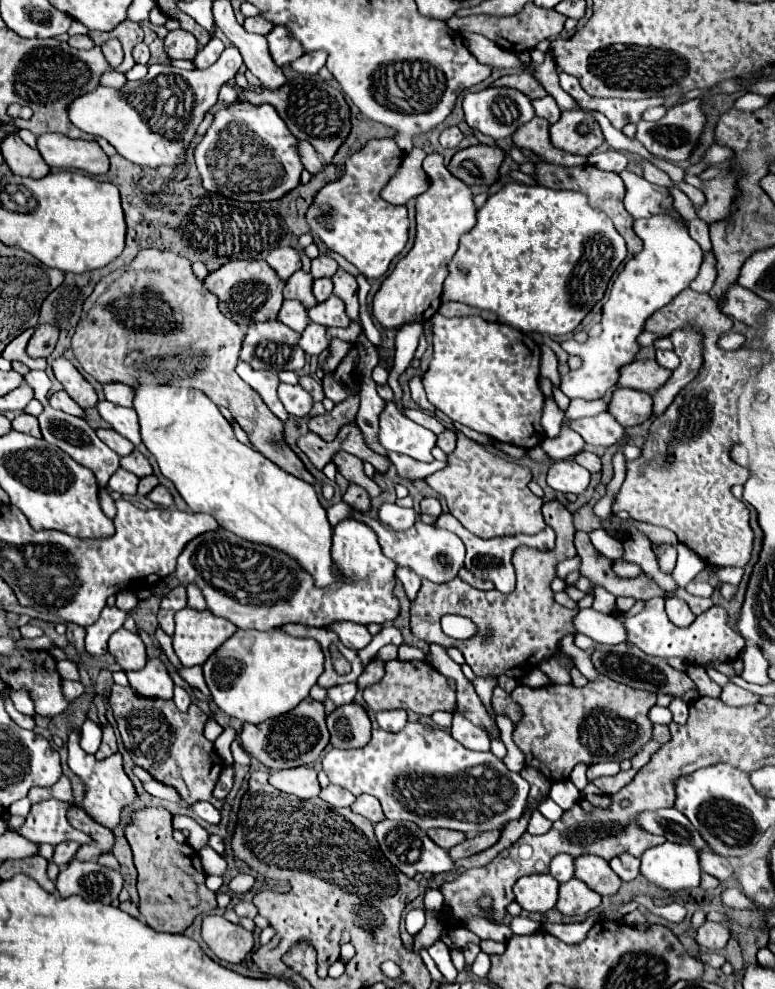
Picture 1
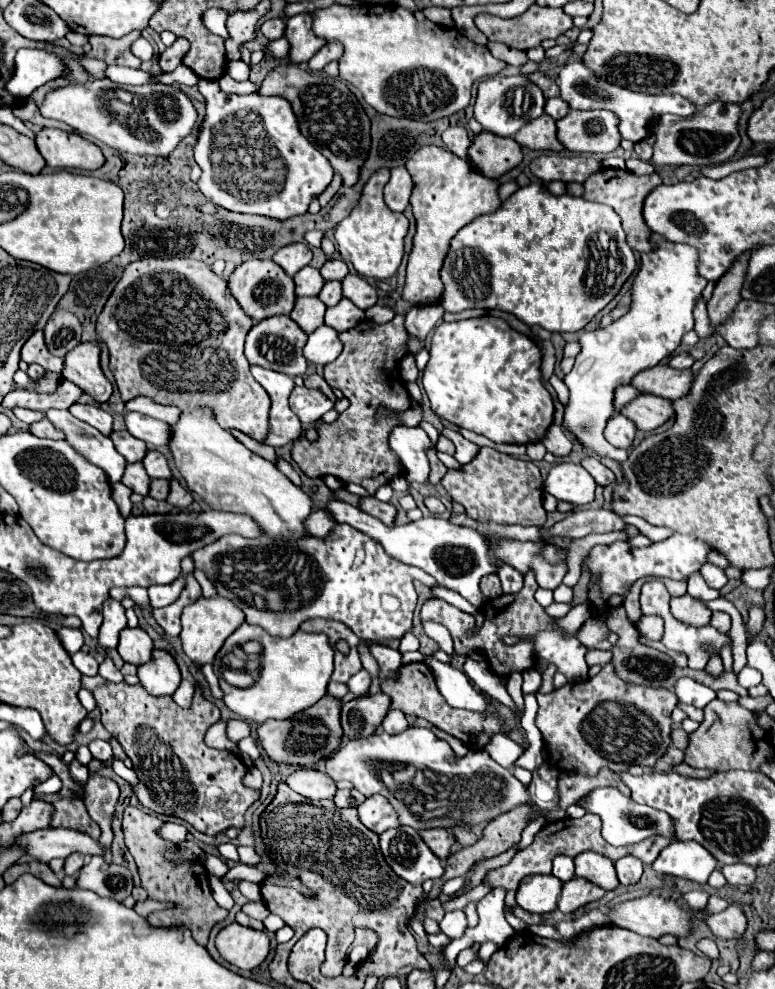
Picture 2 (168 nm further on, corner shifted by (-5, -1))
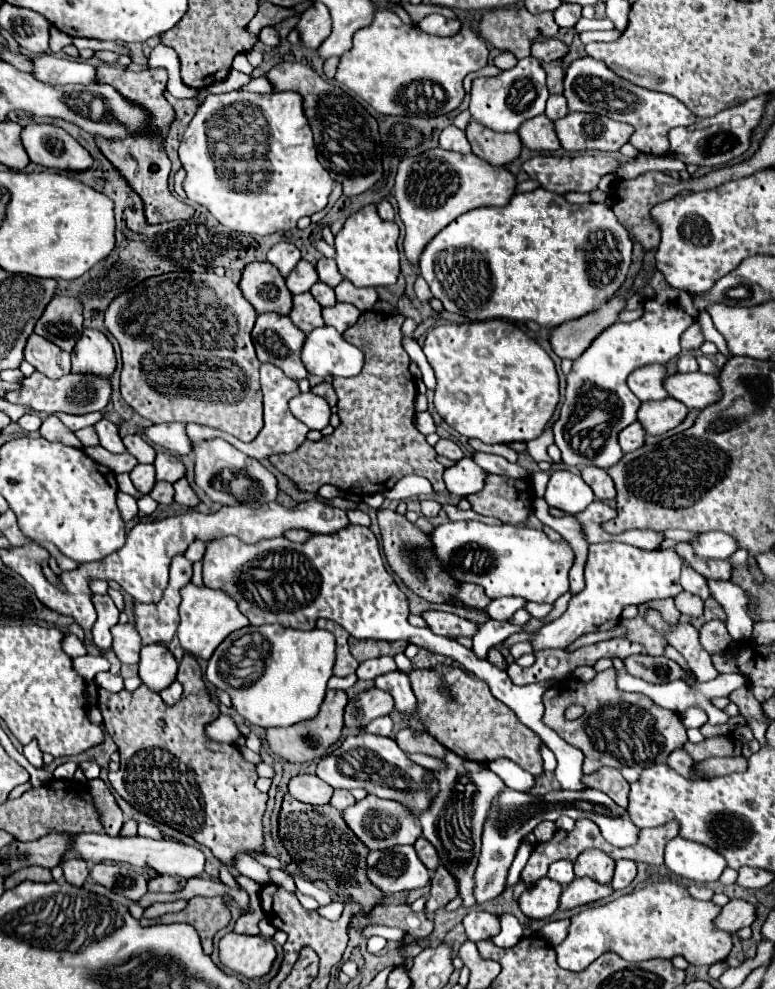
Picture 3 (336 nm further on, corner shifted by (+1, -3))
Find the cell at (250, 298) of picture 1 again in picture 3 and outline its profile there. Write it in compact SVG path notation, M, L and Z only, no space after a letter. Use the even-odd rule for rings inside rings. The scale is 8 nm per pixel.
M252 262L242 272L240 282L244 298L262 314L290 314L292 310L292 294L286 288L286 282L276 266L270 262Z

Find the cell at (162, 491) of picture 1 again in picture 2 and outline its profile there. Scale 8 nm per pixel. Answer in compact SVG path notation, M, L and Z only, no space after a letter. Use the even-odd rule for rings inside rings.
M170 480L170 494L168 494L166 502L176 508L188 508L192 504L192 496L176 480Z

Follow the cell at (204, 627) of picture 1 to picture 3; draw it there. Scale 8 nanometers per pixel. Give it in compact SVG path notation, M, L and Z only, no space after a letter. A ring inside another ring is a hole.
M192 582L180 590L182 604L180 604L180 624L178 624L178 638L182 648L196 656L208 660L212 652L218 648L218 644L232 634L234 630L240 630L248 626L248 618L238 610L238 602L234 602L232 596L228 596L224 590L212 590L206 586L194 586Z

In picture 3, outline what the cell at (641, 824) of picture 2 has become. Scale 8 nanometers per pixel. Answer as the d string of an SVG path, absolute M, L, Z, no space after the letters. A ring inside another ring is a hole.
M504 788L502 794L496 796L488 810L488 818L484 822L484 832L482 832L482 854L480 854L480 864L476 870L476 888L474 896L478 904L484 904L488 900L498 898L506 890L506 878L510 864L524 842L524 838L544 820L556 820L558 816L570 816L574 820L578 818L588 818L598 824L602 836L616 848L626 848L632 846L638 838L638 828L630 822L628 812L622 810L610 796L598 792L598 790L584 790L584 792L570 792L570 790L560 790L560 792L548 792L544 796L532 796L528 792L516 792L510 788Z

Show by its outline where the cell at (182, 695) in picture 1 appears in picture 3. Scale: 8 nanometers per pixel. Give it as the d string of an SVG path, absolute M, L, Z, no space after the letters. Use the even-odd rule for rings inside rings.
M174 682L172 686L168 686L168 688L164 688L164 690L160 692L162 700L164 700L168 706L176 704L176 702L180 700L180 694L182 694L182 684L180 684L180 682Z

